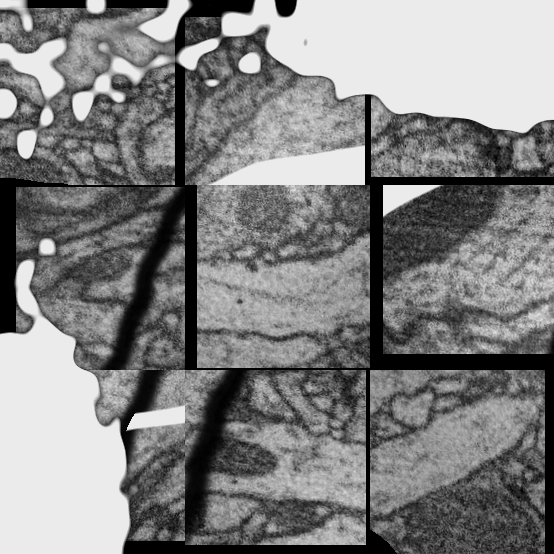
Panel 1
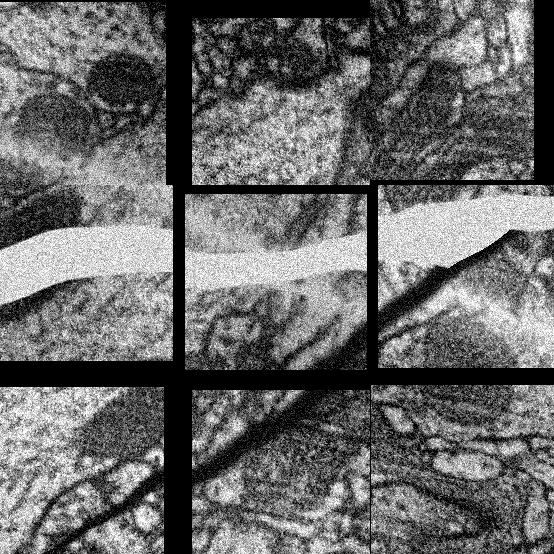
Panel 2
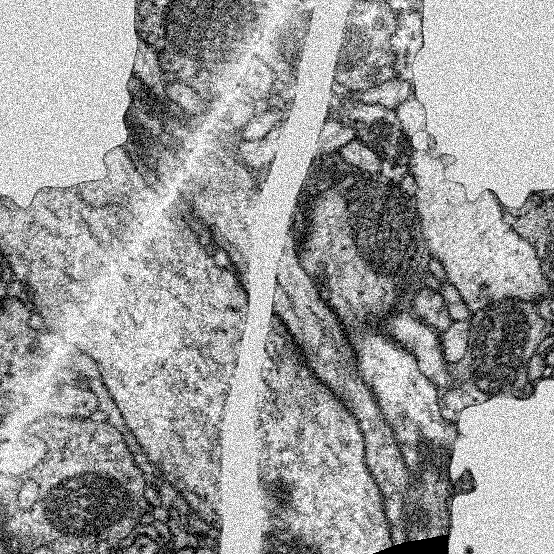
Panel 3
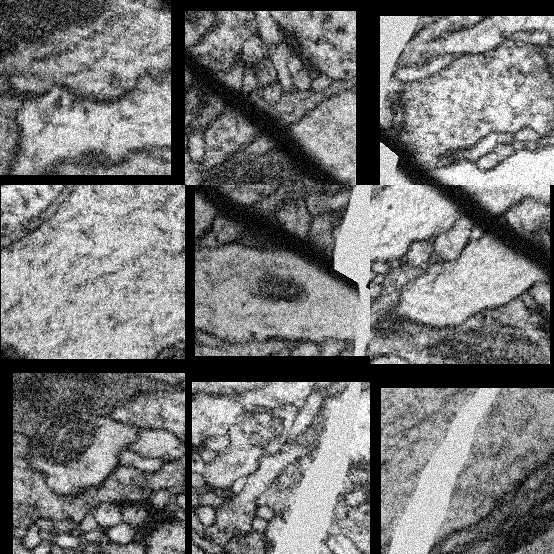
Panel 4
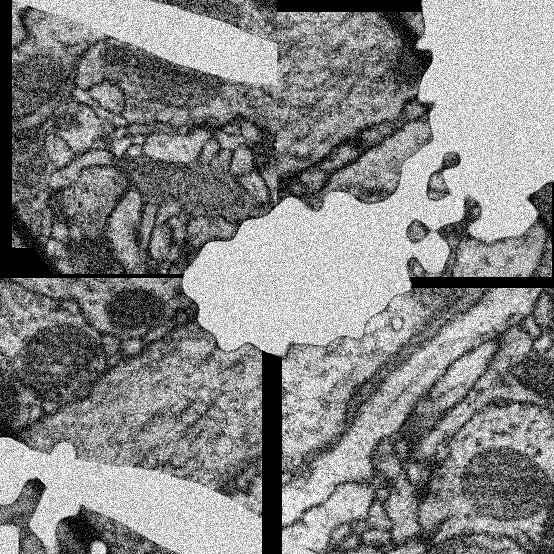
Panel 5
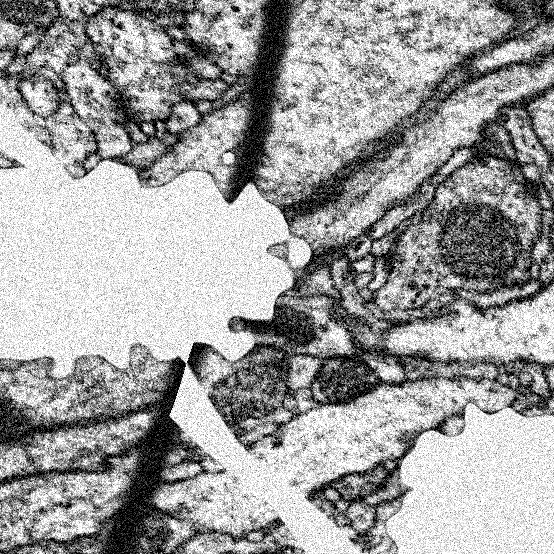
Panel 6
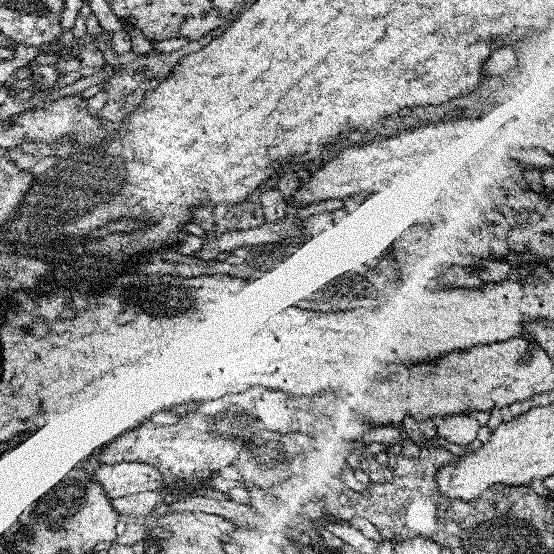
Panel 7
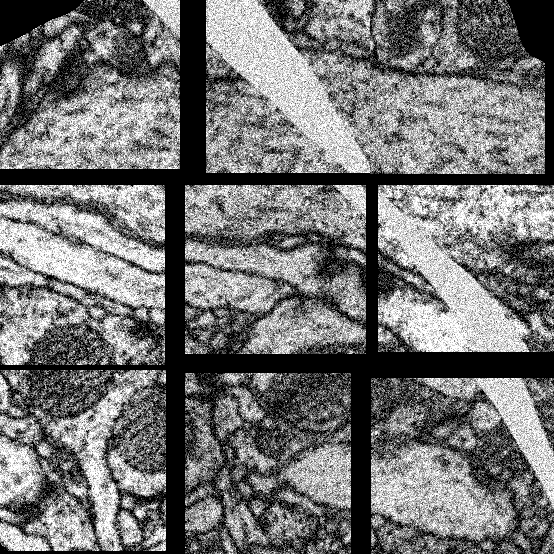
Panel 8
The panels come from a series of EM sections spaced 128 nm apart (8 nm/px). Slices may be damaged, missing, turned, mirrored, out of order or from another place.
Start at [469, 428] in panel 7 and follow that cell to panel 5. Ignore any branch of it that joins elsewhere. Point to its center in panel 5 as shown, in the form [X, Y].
[163, 148]

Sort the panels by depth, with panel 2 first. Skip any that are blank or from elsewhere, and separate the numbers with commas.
2, 5, 8, 3, 6, 1, 4, 7

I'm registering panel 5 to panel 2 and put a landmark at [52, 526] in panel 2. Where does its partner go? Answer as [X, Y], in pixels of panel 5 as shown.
[330, 166]

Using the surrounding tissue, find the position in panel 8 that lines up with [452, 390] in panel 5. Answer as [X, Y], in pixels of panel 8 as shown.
[59, 258]

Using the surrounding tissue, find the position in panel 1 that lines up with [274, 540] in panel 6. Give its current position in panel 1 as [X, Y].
[61, 131]

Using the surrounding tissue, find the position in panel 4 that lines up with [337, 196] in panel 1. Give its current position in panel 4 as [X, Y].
[552, 100]

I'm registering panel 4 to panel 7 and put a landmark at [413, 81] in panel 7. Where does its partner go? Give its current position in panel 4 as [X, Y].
[460, 502]

